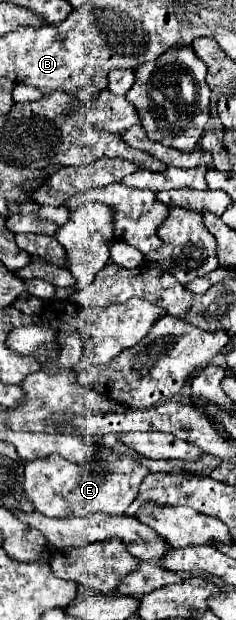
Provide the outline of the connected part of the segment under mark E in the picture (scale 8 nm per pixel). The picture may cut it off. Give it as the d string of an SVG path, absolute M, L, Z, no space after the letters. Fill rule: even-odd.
M116 435L92 437L90 441L102 443L108 449L98 453L94 465L76 465L60 455L50 455L46 459L38 459L26 465L24 473L24 491L26 497L32 501L34 511L46 517L70 517L70 515L88 515L90 511L104 511L108 515L122 515L130 503L138 497L138 489L142 479L150 473L142 465L132 461L132 453L124 447ZM112 449L112 451L110 451Z

